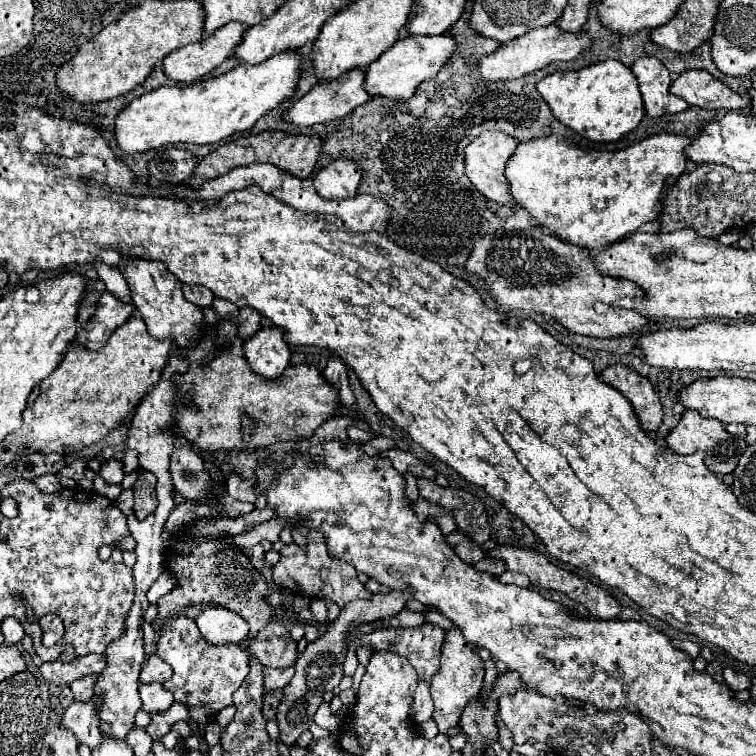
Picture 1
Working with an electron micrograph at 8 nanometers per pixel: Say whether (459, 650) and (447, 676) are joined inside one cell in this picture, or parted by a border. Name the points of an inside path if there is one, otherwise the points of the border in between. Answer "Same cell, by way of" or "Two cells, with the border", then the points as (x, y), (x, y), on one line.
Same cell, by way of (449, 663)

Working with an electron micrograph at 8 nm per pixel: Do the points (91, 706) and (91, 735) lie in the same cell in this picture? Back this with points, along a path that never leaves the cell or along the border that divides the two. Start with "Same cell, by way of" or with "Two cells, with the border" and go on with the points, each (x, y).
Same cell, by way of (83, 736), (91, 740)

